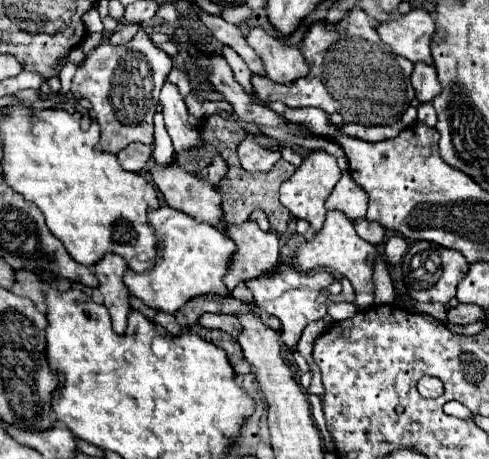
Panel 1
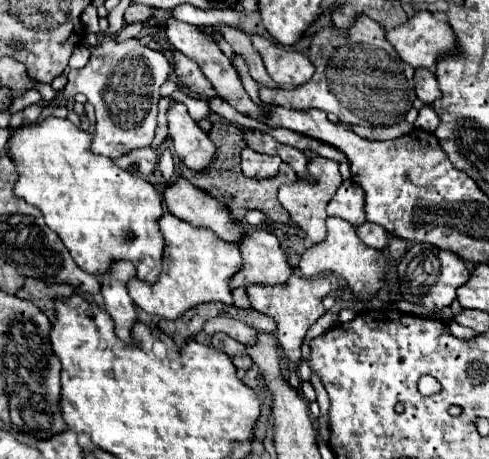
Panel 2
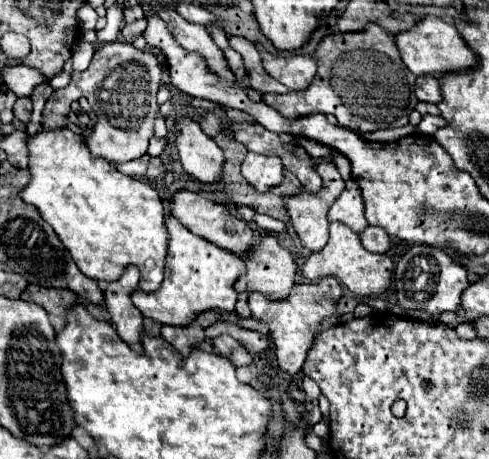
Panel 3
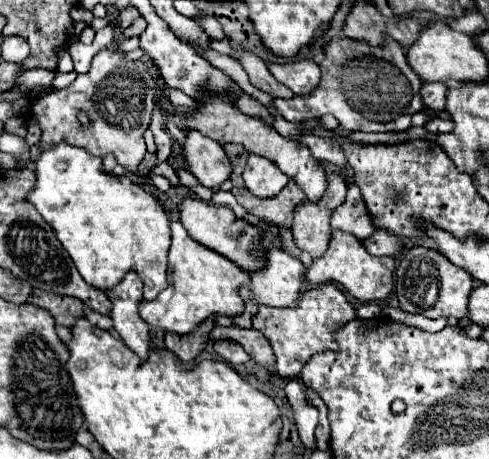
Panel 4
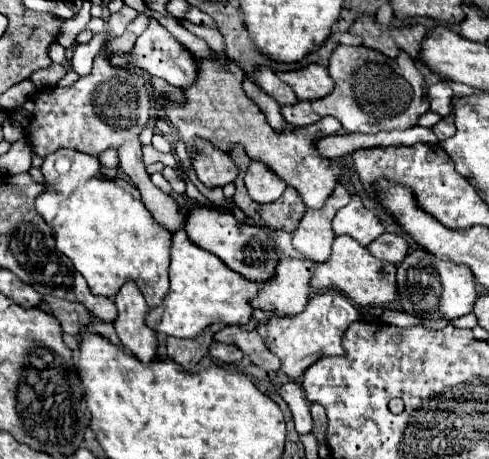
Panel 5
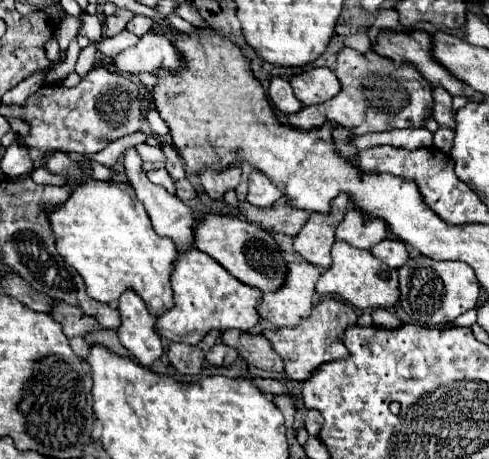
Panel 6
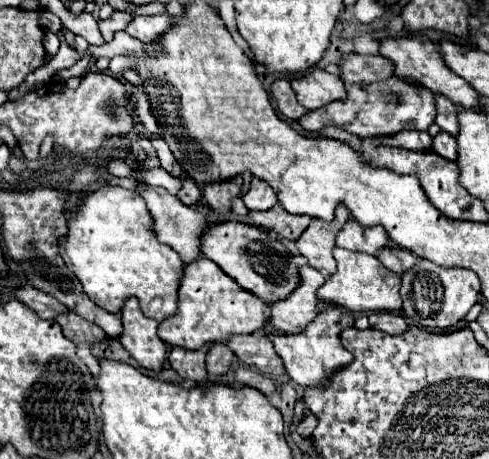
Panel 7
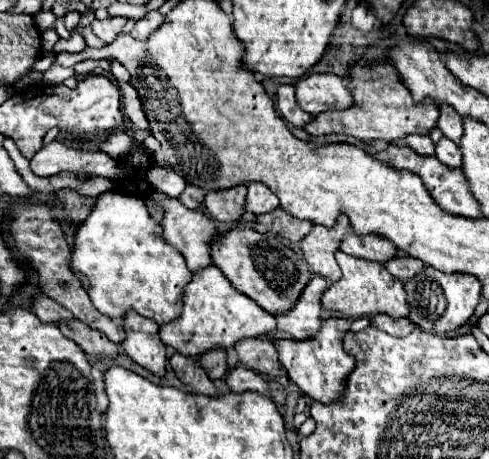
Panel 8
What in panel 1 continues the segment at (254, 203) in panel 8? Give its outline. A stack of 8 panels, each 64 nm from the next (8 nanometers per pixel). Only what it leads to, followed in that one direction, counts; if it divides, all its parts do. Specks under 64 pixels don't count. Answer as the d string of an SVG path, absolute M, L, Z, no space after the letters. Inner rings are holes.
M246 134L246 140L238 148L238 156L246 172L270 172L280 160L280 152L260 148L252 134Z

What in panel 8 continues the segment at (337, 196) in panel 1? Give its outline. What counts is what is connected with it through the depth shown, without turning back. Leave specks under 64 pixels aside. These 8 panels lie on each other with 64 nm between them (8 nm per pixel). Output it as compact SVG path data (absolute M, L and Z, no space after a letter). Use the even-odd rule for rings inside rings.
M352 228L348 230L348 236L344 238L342 248L350 256L358 256L362 260L386 264L394 256L398 256L398 250L394 244L388 244L388 240L380 240L380 236L356 236Z

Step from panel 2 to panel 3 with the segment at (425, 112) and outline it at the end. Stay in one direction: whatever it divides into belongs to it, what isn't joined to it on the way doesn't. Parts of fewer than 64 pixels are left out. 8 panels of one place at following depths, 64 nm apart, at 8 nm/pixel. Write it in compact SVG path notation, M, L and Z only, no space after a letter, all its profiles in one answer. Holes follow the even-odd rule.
M424 116L422 122L418 124L418 130L422 134L434 134L438 128L444 128L446 126L446 120L442 116Z

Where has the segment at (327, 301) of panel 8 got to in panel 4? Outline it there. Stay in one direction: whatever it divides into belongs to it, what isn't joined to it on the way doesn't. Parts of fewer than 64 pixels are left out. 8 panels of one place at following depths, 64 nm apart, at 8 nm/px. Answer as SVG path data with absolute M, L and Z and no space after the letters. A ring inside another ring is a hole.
M334 232L328 252L320 260L312 262L312 266L306 272L306 278L310 284L324 284L324 282L340 284L350 296L354 296L360 302L382 302L394 288L394 270L396 262L392 258L386 256L374 258L372 254L366 252L364 244L356 240L356 236L346 232Z

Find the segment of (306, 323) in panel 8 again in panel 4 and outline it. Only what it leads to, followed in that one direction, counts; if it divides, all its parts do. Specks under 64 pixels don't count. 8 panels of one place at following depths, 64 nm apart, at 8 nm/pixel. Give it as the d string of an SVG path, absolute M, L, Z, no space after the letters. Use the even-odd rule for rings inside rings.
M272 248L264 272L254 272L250 284L240 290L244 300L274 308L296 308L302 294L306 266L284 250Z

